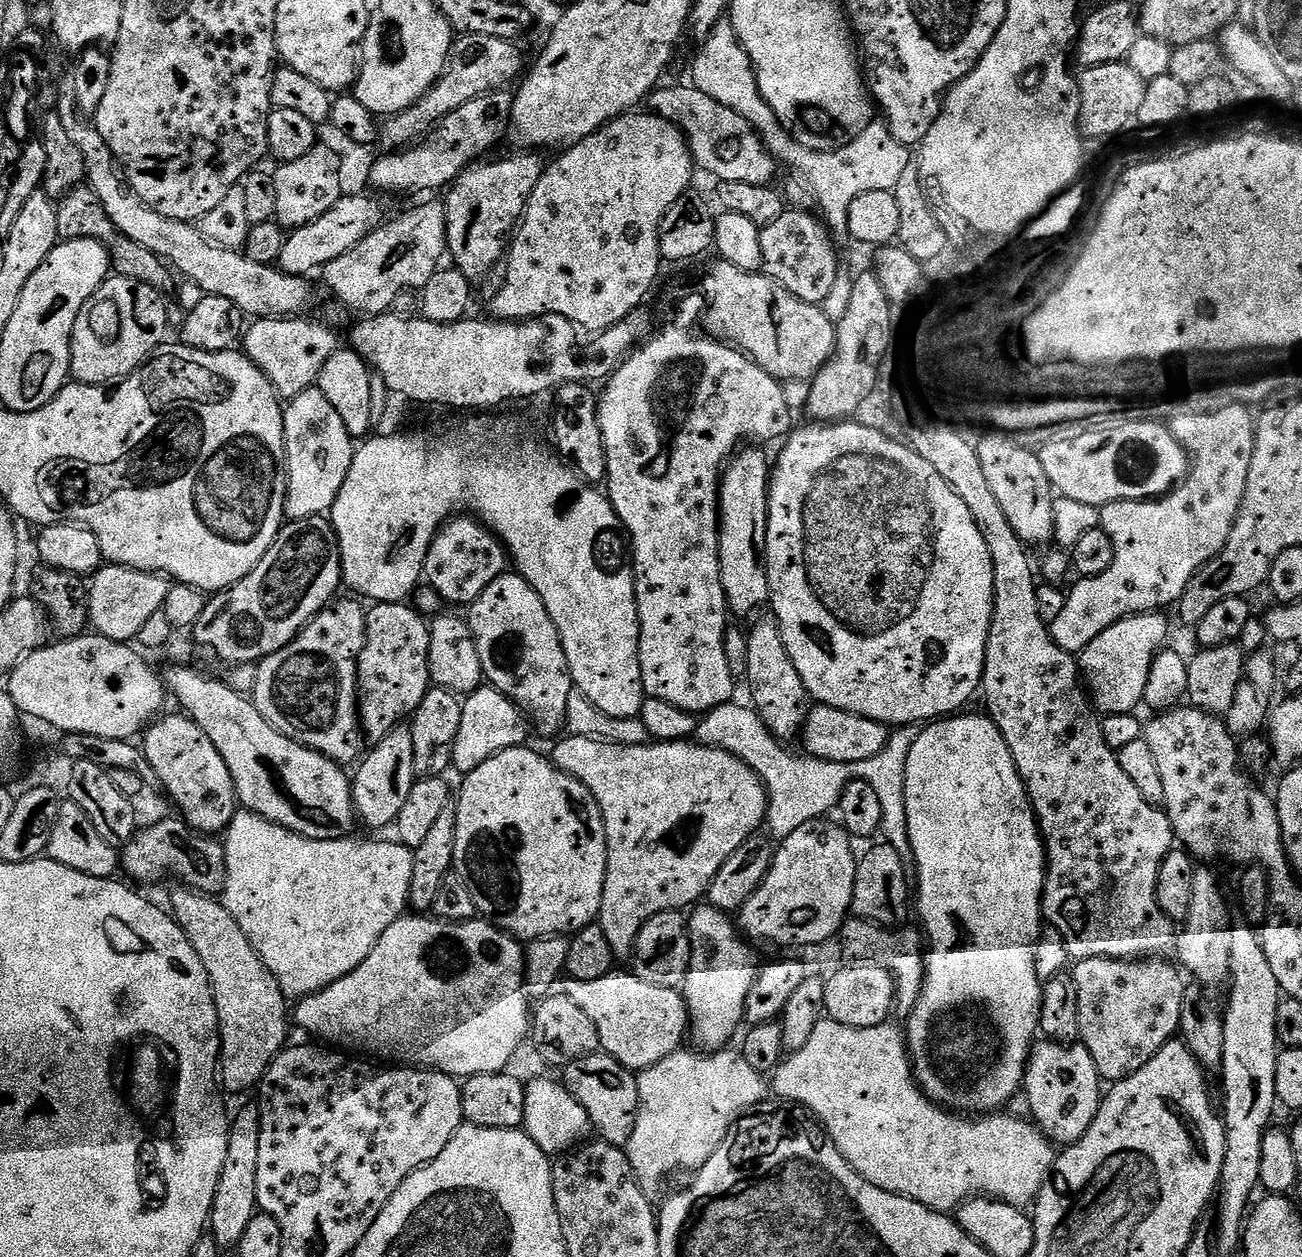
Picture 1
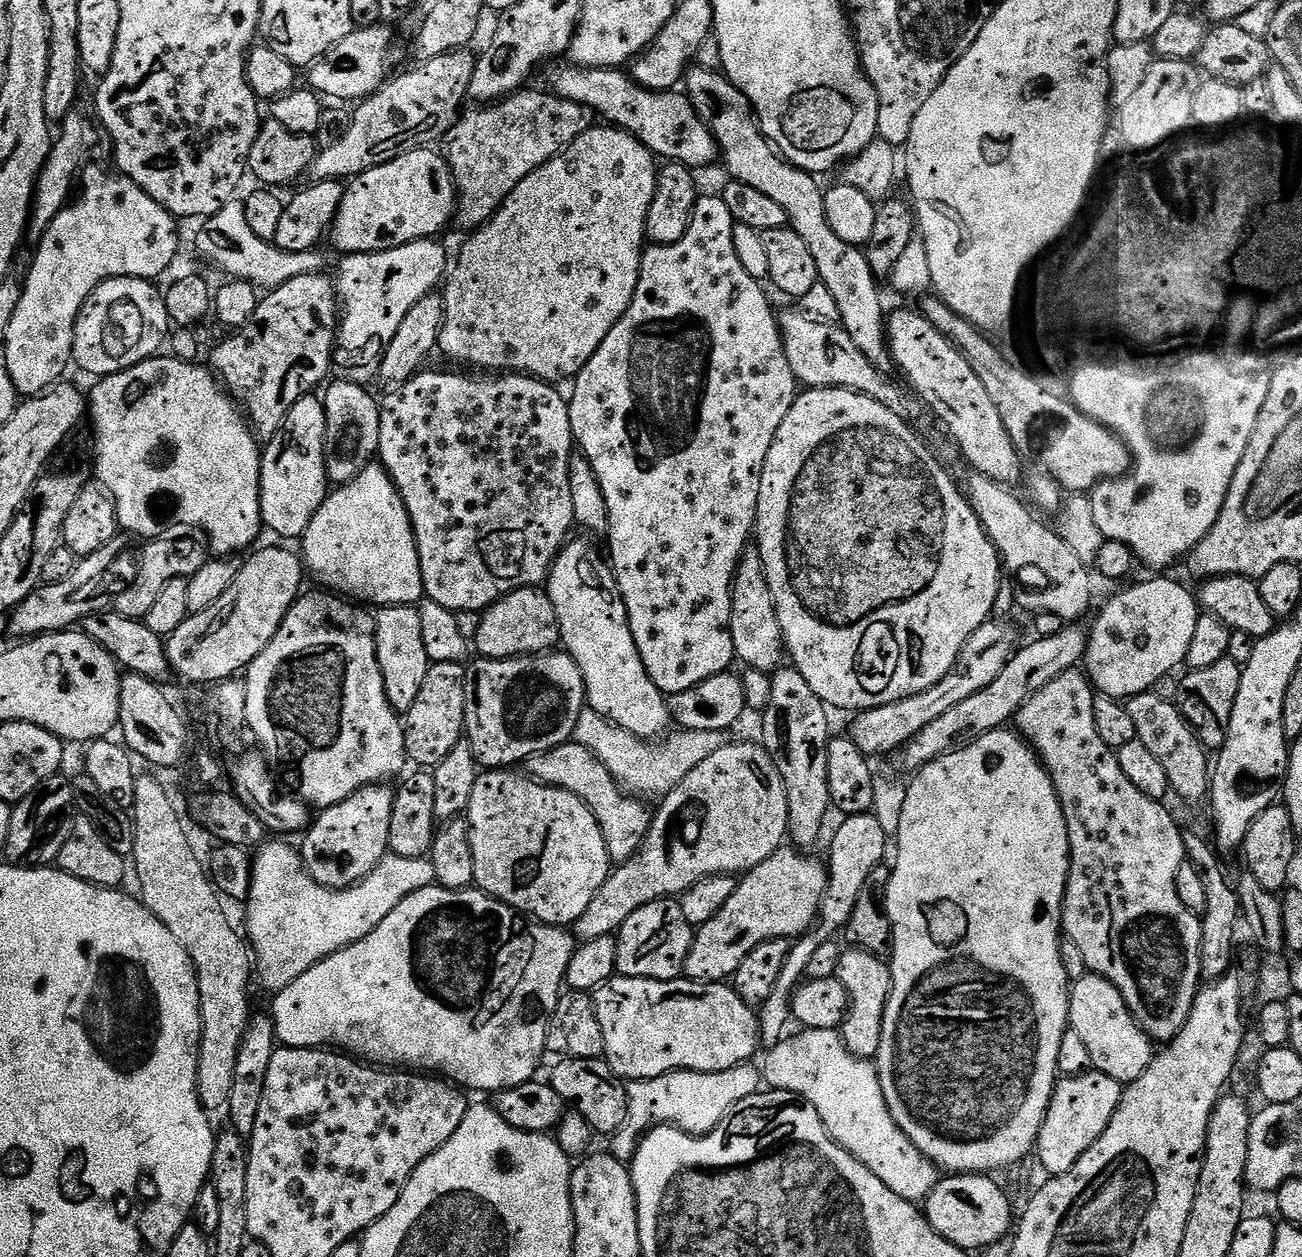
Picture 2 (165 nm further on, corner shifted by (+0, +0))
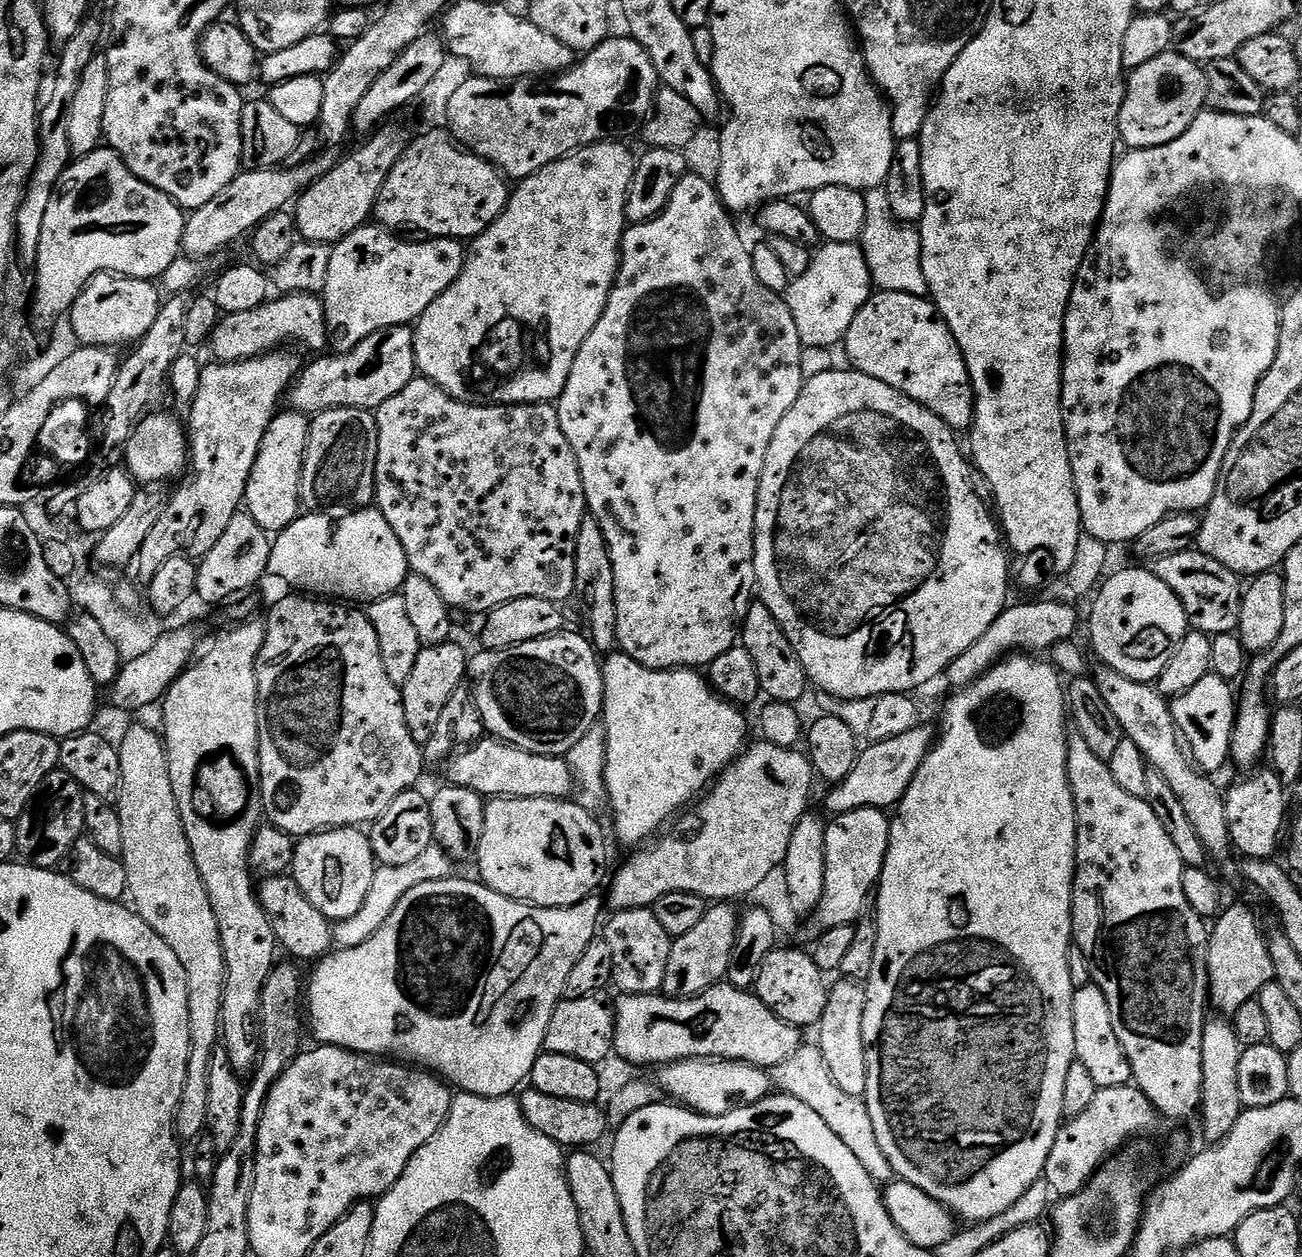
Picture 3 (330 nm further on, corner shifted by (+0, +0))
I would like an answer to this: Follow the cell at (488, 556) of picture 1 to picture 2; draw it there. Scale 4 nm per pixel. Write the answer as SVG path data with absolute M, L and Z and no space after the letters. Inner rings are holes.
M421 370L404 383L395 385L391 389L392 393L385 400L379 401L378 460L388 471L388 476L394 482L408 511L418 546L420 582L424 586L425 597L457 614L480 614L514 590L543 585L548 579L548 571L556 561L556 555L569 539L568 531L573 531L576 519L570 499L570 458L574 454L574 441L568 400L565 393L563 396L556 389L559 387L527 374L500 374L497 375L500 376L497 380L479 380L476 376L459 376L456 372L428 371Z

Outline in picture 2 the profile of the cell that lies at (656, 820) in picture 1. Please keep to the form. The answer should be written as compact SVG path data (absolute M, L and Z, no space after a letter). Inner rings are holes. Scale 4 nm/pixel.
M575 742L559 744L545 752L538 752L526 762L527 775L541 784L550 784L553 788L565 788L577 796L587 806L590 814L602 830L606 842L609 861L613 865L625 864L640 848L644 836L652 824L653 813L643 799L629 796L617 784L616 779L606 770L606 766L586 746Z

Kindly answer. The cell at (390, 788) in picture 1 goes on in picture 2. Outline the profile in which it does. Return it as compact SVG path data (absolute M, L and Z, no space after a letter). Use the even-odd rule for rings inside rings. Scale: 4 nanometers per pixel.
M377 782L371 784L354 794L350 794L350 798L323 809L313 819L307 831L303 833L304 848L302 847L302 855L304 869L319 884L327 888L348 888L350 885L359 882L366 874L370 874L370 870L374 870L374 866L378 866L378 862L382 857L389 855L390 814L394 814L396 792L388 784L391 783Z

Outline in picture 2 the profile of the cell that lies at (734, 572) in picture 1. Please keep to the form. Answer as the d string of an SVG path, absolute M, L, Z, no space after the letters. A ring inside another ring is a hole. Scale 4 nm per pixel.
M745 547L740 555L740 565L732 579L732 613L730 614L730 638L734 642L736 660L744 668L773 673L786 660L786 645L782 626L778 622L776 603L766 582L766 570L759 547Z

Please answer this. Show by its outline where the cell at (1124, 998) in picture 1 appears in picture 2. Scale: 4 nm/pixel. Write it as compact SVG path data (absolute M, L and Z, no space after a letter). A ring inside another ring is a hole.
M1089 974L1071 985L1068 994L1068 1023L1071 1031L1082 1038L1086 1054L1090 1054L1090 1065L1095 1071L1127 1086L1142 1078L1150 1066L1154 1042L1138 1026L1122 994L1105 976Z

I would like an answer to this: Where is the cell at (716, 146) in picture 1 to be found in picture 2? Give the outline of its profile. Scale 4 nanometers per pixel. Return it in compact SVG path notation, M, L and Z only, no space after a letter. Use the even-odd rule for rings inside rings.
M556 68L548 76L547 87L555 95L564 100L569 100L575 104L583 104L585 108L591 110L601 121L609 125L621 128L624 132L629 132L634 138L651 150L653 156L664 162L673 164L685 164L687 168L699 170L707 164L717 163L718 149L716 140L712 137L712 129L706 123L703 116L696 113L696 107L688 100L687 95L680 90L669 90L667 92L651 92L648 88L633 80L627 71L619 68Z

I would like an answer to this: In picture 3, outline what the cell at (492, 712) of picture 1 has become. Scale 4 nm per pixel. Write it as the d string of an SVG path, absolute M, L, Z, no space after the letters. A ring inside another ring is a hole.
M565 630L554 636L543 636L509 648L480 650L470 660L470 680L476 701L482 710L484 727L493 737L527 752L543 756L567 757L568 751L591 728L597 727L604 711L604 669L601 657L587 635Z

